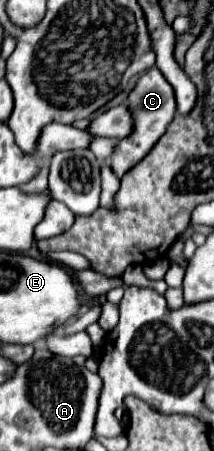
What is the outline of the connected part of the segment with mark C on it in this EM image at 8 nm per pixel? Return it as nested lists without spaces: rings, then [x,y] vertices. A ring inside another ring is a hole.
[[[153,67],[147,73],[143,73],[135,85],[135,89],[129,93],[127,101],[131,107],[131,113],[135,117],[135,133],[131,133],[131,137],[121,139],[121,143],[117,145],[113,157],[111,157],[111,169],[113,173],[121,179],[131,167],[137,165],[137,161],[141,161],[151,149],[153,145],[161,139],[161,135],[165,133],[167,125],[171,123],[173,115],[175,115],[175,95],[173,89],[167,85],[167,79],[161,77],[159,69]]]

